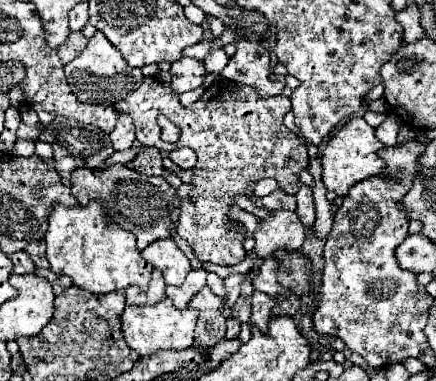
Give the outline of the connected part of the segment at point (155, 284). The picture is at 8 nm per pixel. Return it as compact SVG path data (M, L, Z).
M154 269L154 271L152 271L150 285L148 285L148 291L146 291L146 295L148 295L148 303L150 303L150 305L154 305L154 303L158 303L160 299L166 297L164 287L166 287L166 283L164 283L162 273L158 273L158 269Z

